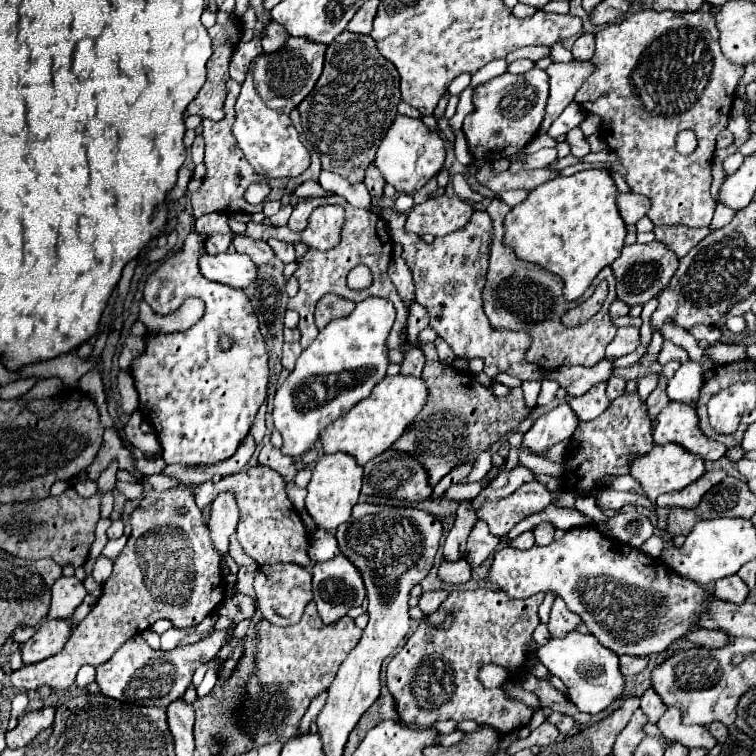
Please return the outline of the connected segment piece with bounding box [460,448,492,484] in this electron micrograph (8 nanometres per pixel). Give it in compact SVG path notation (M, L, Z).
M487 448L483 453L480 453L475 461L470 474L465 477L460 484L472 483L482 479L492 468L492 457L490 448Z

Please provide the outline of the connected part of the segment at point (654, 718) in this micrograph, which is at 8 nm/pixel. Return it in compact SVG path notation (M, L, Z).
M652 686L642 694L642 704L640 704L640 708L646 712L646 716L650 718L650 722L652 724L656 724L658 720L660 720L660 716L664 714L664 710L666 710L666 704L660 700L660 696L656 694L656 690L652 690Z

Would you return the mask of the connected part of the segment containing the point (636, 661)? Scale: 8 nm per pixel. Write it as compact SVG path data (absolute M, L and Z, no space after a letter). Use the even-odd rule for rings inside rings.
M620 656L620 672L624 678L640 674L648 666L648 658L632 658L632 656Z

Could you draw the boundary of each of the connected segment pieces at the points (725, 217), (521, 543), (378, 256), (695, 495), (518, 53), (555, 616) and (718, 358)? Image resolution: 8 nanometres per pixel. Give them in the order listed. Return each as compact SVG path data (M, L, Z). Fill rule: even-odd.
M718 204L716 206L716 214L714 214L714 218L712 218L712 222L710 222L710 232L714 232L714 230L720 230L722 226L726 226L732 218L734 218L734 214L736 214L736 210L732 210L732 208L726 208L726 206L722 206L722 204Z
M524 532L524 534L520 534L516 540L512 540L510 544L512 544L514 548L528 550L528 548L532 548L532 546L534 546L534 534L532 534L532 532Z
M332 196L332 198L312 198L312 200L300 200L298 206L294 208L290 220L288 220L288 228L294 230L294 232L302 232L306 226L308 226L308 218L310 214L318 208L318 206L326 206L326 204L338 204L344 208L346 212L346 218L344 218L344 224L342 224L342 232L340 232L340 244L332 250L326 250L326 252L320 252L320 250L308 250L300 260L298 260L298 270L294 272L294 278L298 280L298 294L294 298L288 300L288 310L296 310L300 314L300 324L298 324L298 330L302 334L300 338L300 344L302 348L306 348L316 336L318 336L318 328L314 324L314 308L318 304L318 300L324 296L324 294L336 294L340 298L346 298L346 300L352 300L352 302L362 302L370 296L380 296L380 298L386 298L394 304L396 308L396 322L398 322L398 328L392 328L388 338L386 338L386 346L388 350L394 350L400 346L400 338L404 334L404 326L406 326L406 318L408 318L408 312L404 308L404 302L400 300L392 280L388 278L388 264L392 260L392 238L386 230L386 224L376 216L372 214L370 210L360 210L360 208L354 208L350 206L342 196ZM358 264L366 264L372 274L374 274L374 286L370 286L368 290L362 290L362 292L354 292L346 286L346 274L358 266Z
M710 470L708 474L704 474L704 478L700 478L700 482L694 482L692 486L686 486L684 490L676 492L676 494L662 494L656 504L660 508L684 508L684 510L690 510L690 508L696 508L702 500L702 496L712 488L716 486L722 478L726 476L724 470Z
M528 46L510 52L506 56L506 61L510 64L515 60L525 58L532 60L532 62L538 62L540 58L546 58L546 56L550 56L550 48L544 46Z
M556 598L556 602L552 604L550 610L550 622L548 622L548 630L550 634L566 634L568 630L576 630L580 624L580 616L572 614L562 598Z
M720 344L720 346L712 346L706 348L706 358L710 358L714 364L728 364L734 360L744 360L746 358L746 348L744 346L728 346L728 344Z

